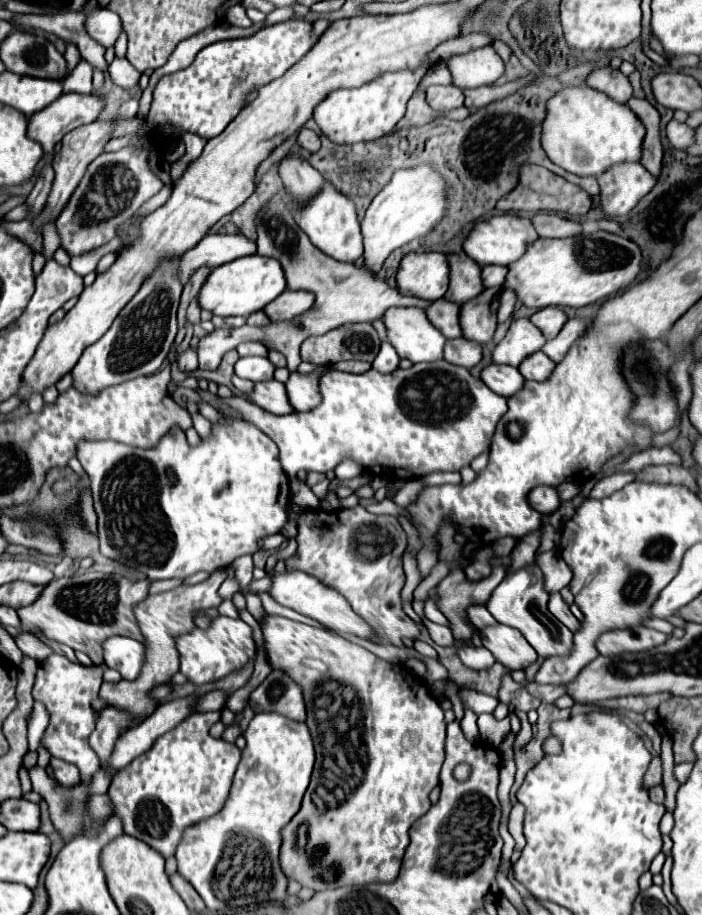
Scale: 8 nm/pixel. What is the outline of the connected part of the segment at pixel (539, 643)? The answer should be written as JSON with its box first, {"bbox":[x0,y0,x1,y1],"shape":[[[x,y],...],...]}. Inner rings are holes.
{"bbox":[486,562,572,658],"shape":[[[534,562],[530,566],[524,566],[520,570],[506,574],[504,580],[490,594],[486,608],[498,622],[520,630],[522,636],[538,652],[538,656],[542,656],[542,658],[564,656],[572,650],[572,632],[564,624],[556,622],[556,618],[552,618],[552,614],[548,614],[546,600],[548,600],[548,592],[544,590],[544,574],[542,574],[538,562]]]}

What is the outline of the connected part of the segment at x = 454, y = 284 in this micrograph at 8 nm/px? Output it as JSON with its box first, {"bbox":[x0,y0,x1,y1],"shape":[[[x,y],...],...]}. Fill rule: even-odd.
{"bbox":[444,252,486,304],"shape":[[[464,252],[450,254],[448,262],[452,268],[452,282],[450,282],[448,294],[444,296],[446,300],[456,302],[456,304],[466,304],[478,298],[486,290],[486,286],[482,284],[482,276],[480,276],[482,268]]]}

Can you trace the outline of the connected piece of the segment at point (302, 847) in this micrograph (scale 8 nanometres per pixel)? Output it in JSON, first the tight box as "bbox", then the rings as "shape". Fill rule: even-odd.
{"bbox":[262,616,446,890],"shape":[[[264,616],[262,618],[262,634],[264,634],[264,646],[266,646],[270,666],[284,670],[290,678],[300,682],[300,686],[304,690],[304,700],[306,700],[306,710],[308,710],[306,724],[310,728],[314,748],[316,748],[316,764],[314,764],[310,786],[308,786],[304,800],[302,800],[302,808],[290,820],[290,824],[282,830],[284,842],[282,842],[282,848],[280,848],[280,864],[282,864],[284,874],[290,880],[298,880],[302,886],[308,886],[308,888],[314,888],[314,890],[326,890],[326,888],[336,888],[336,886],[346,886],[346,884],[368,884],[368,882],[376,882],[376,880],[378,882],[394,880],[400,872],[404,852],[410,844],[408,832],[410,832],[412,824],[430,810],[430,806],[432,806],[430,804],[430,792],[432,792],[434,786],[440,784],[440,768],[444,764],[446,724],[444,724],[444,712],[442,712],[438,700],[430,696],[426,686],[424,686],[424,696],[418,696],[418,690],[422,686],[416,680],[416,676],[412,672],[408,672],[404,666],[380,660],[370,650],[366,650],[366,648],[362,648],[354,642],[348,642],[342,636],[326,632],[322,628],[312,628],[312,626],[282,618],[282,616]],[[326,682],[340,684],[340,690],[320,690]]]}

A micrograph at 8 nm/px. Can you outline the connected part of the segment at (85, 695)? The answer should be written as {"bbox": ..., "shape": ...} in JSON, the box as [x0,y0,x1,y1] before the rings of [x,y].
{"bbox":[34,654,102,784],"shape":[[[50,654],[46,660],[40,662],[36,684],[34,684],[34,700],[44,702],[50,712],[50,724],[46,734],[42,736],[44,746],[48,746],[54,758],[66,760],[80,768],[80,776],[84,784],[90,784],[92,776],[100,770],[100,760],[96,758],[94,750],[88,746],[88,734],[94,726],[94,712],[90,702],[98,696],[102,684],[102,670],[96,666],[80,666],[70,662],[60,654]]]}

